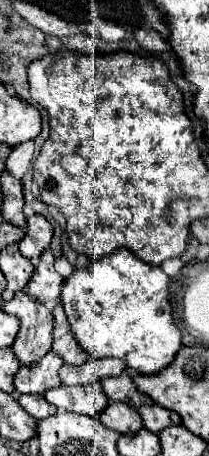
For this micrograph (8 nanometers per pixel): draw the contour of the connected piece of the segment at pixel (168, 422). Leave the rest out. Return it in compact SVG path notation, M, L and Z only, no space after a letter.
M151 404L151 406L141 406L139 408L139 414L143 418L143 424L147 430L151 430L153 434L161 432L163 428L167 426L173 426L173 424L181 424L181 416L167 410L167 408L161 408L157 404Z

